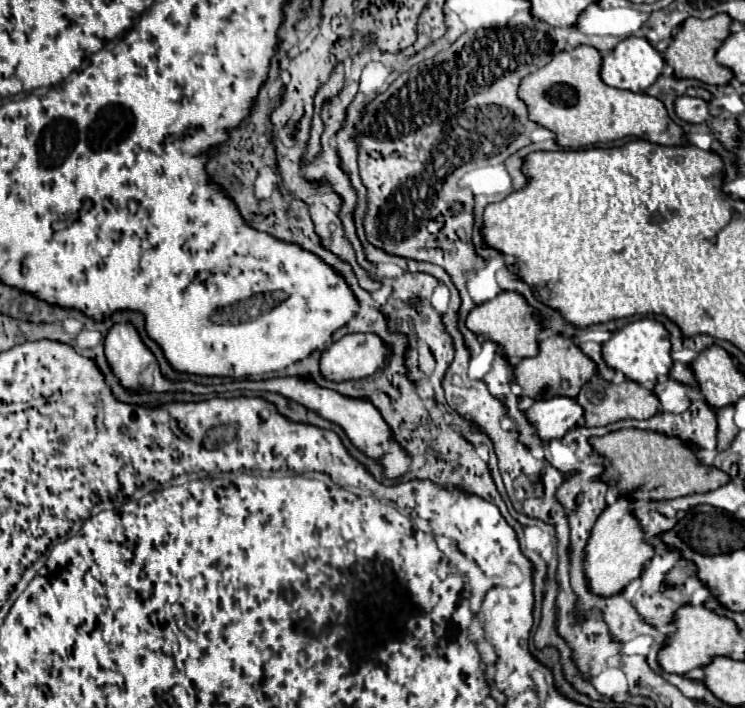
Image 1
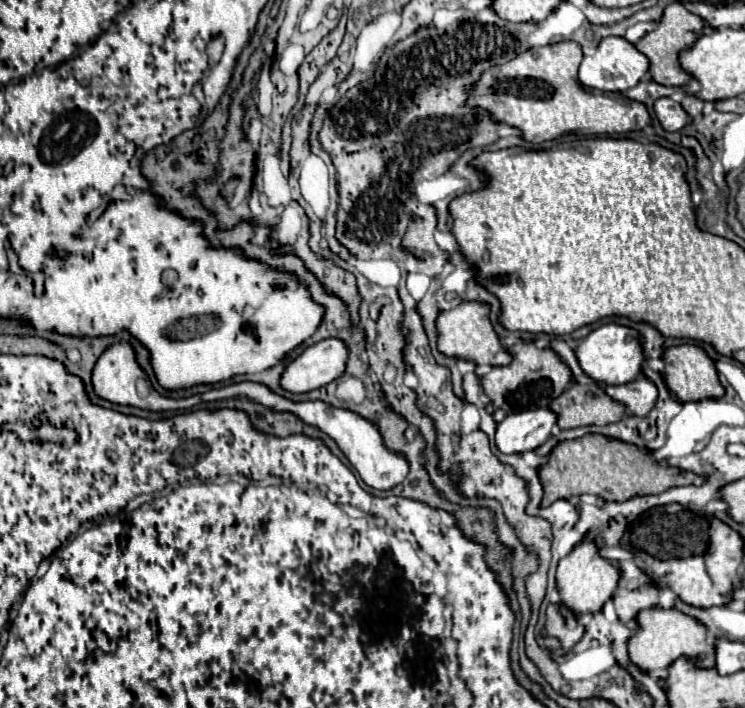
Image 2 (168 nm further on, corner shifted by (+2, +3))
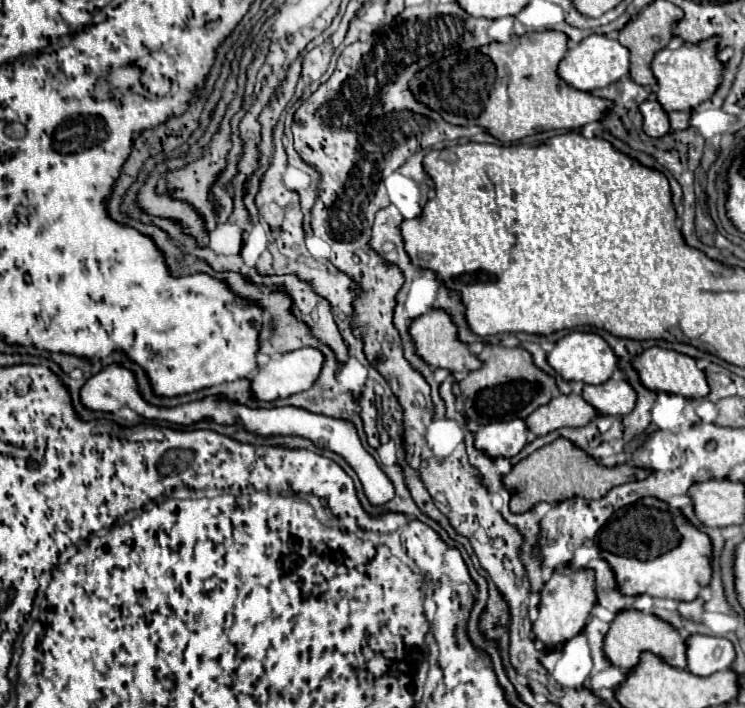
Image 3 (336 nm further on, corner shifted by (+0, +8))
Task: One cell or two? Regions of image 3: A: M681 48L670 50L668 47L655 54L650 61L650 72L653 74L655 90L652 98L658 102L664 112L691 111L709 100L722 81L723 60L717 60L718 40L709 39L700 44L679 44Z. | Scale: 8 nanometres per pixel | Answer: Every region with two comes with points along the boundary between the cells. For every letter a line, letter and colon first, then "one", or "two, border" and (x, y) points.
A: one

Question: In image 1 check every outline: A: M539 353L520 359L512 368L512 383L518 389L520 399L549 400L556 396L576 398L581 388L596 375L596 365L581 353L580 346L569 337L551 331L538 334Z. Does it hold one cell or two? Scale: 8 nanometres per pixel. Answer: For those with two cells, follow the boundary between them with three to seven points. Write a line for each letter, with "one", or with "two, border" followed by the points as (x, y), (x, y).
A: one

